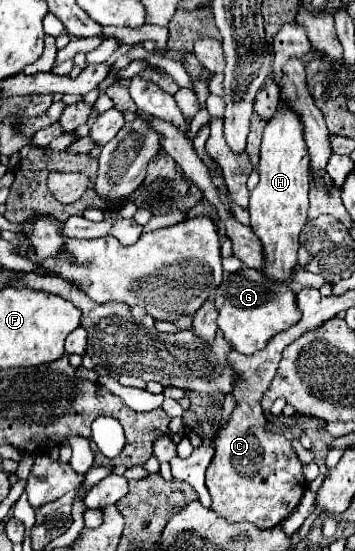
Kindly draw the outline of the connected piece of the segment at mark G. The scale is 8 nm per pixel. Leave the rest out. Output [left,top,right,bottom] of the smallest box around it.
[214,267,300,355]

